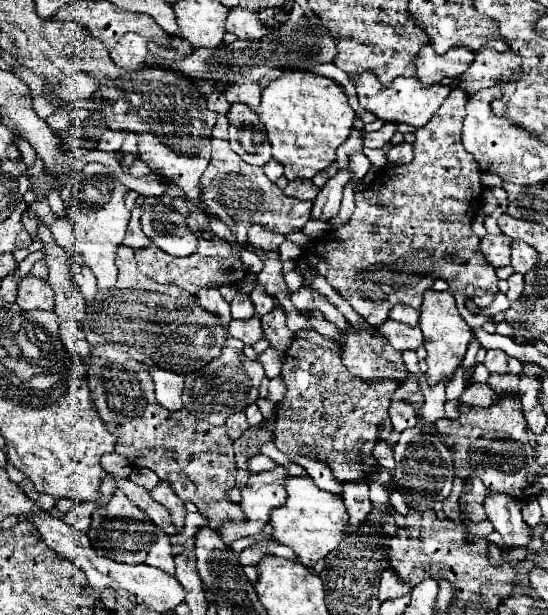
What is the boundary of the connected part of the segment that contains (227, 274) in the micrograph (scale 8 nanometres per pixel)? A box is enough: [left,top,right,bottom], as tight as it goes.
[135,208,247,292]

